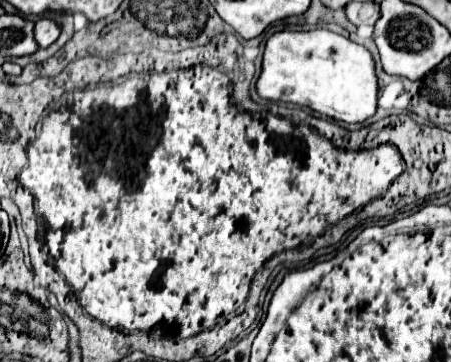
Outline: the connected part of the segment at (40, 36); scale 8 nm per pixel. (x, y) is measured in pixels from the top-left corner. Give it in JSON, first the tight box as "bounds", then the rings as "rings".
{"bounds":[35,17,59,49],"rings":[[[45,17],[45,19],[39,19],[35,23],[35,41],[37,41],[37,45],[41,49],[45,49],[51,43],[55,43],[57,37],[59,37],[59,27],[57,27],[55,21],[51,21],[51,19]]]}

